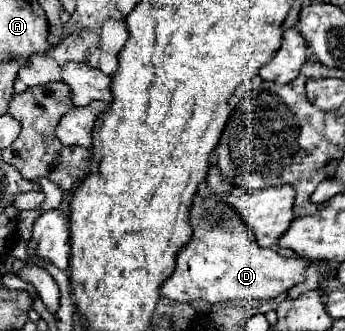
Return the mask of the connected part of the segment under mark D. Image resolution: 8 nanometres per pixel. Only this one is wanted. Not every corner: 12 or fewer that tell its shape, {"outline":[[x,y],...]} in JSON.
{"outline":[[222,196],[194,198],[194,238],[162,296],[268,300],[308,260],[260,248]]}

